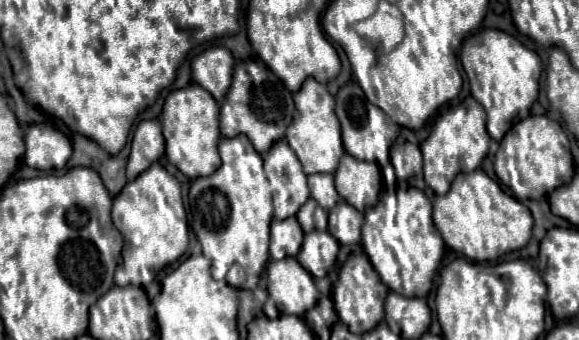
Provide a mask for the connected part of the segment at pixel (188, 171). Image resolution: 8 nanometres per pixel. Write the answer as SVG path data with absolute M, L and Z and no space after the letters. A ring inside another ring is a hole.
M188 85L184 89L172 91L166 97L160 123L166 139L166 157L186 177L196 179L212 175L220 167L222 161L218 155L218 141L220 141L218 103L206 89L200 89L200 85Z

